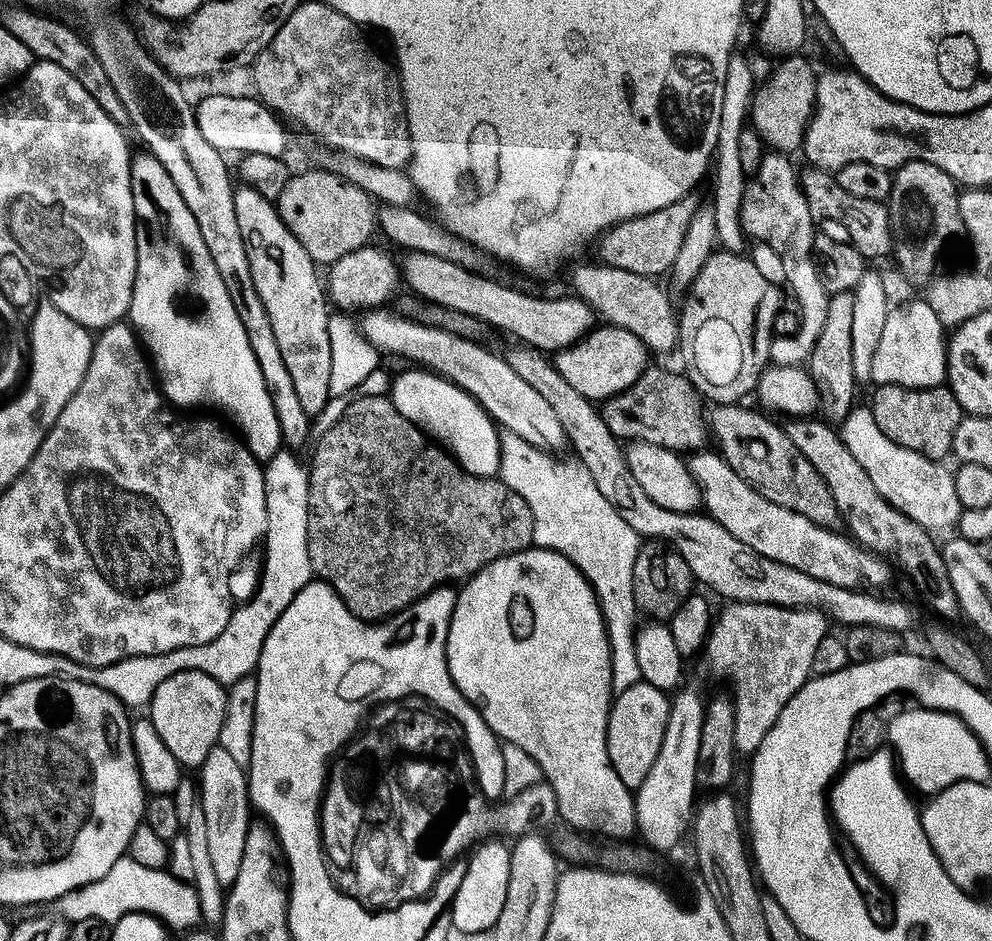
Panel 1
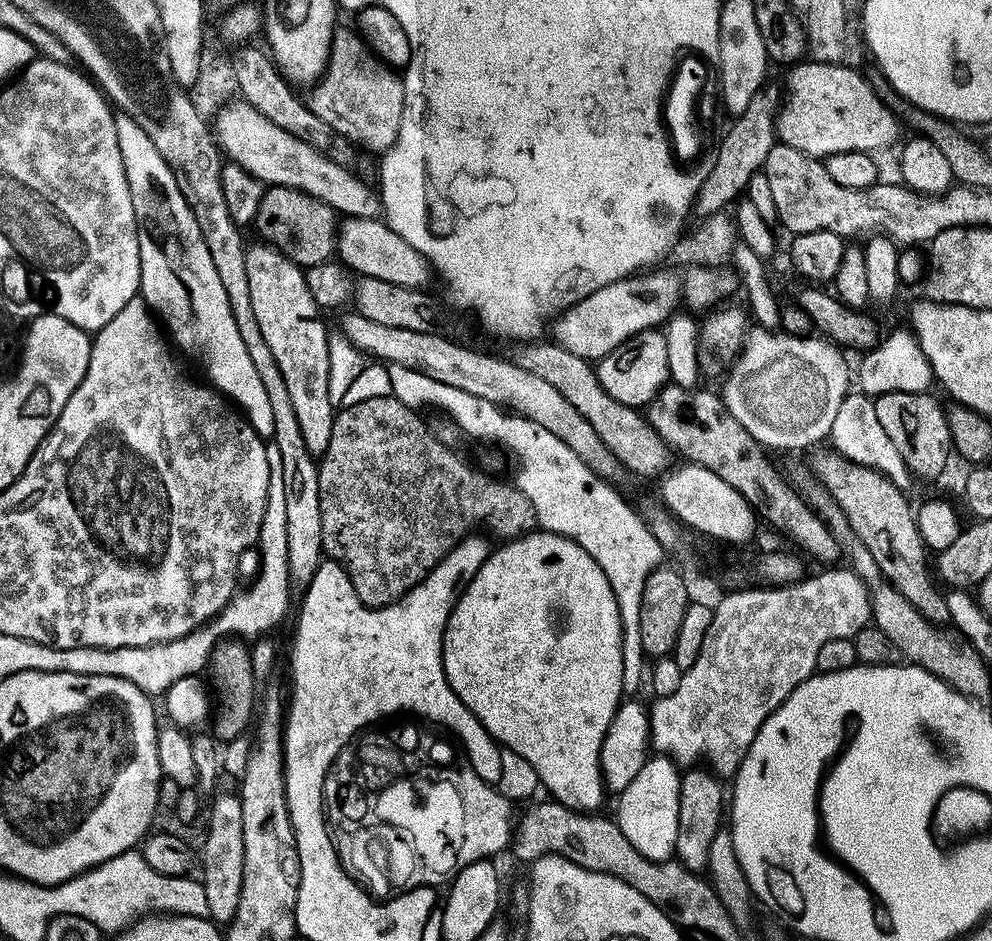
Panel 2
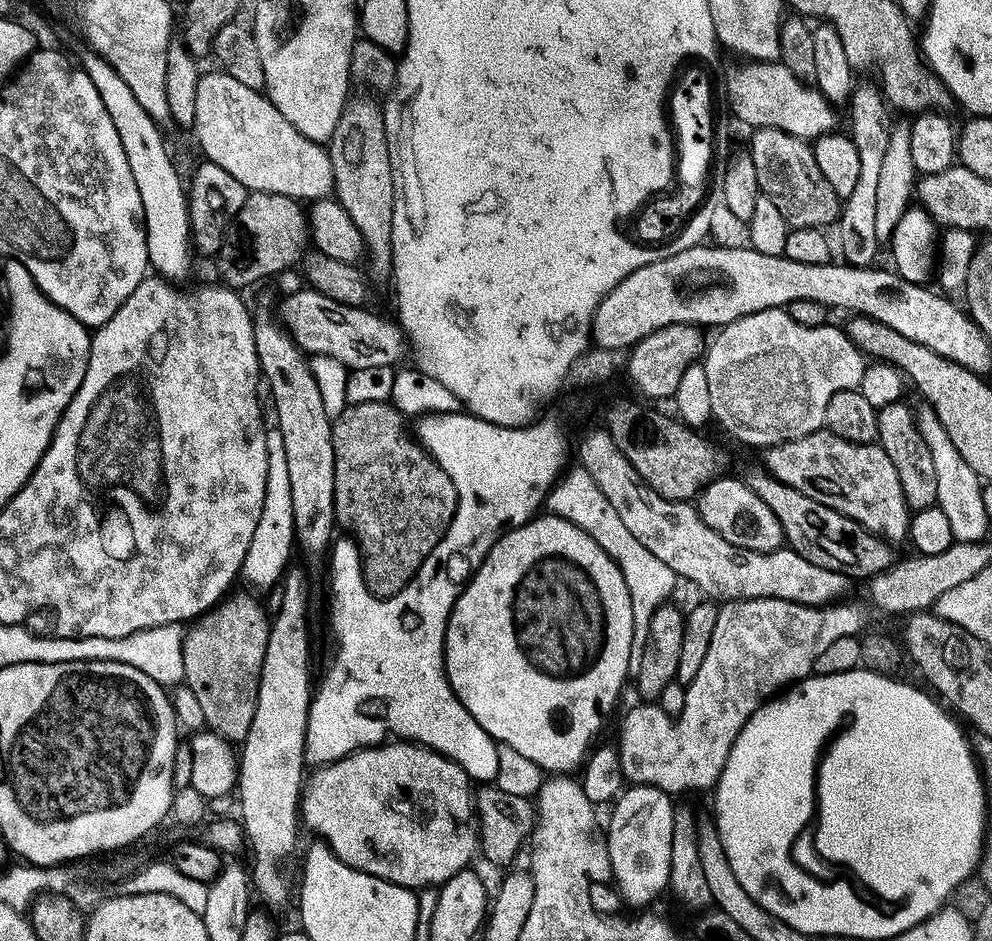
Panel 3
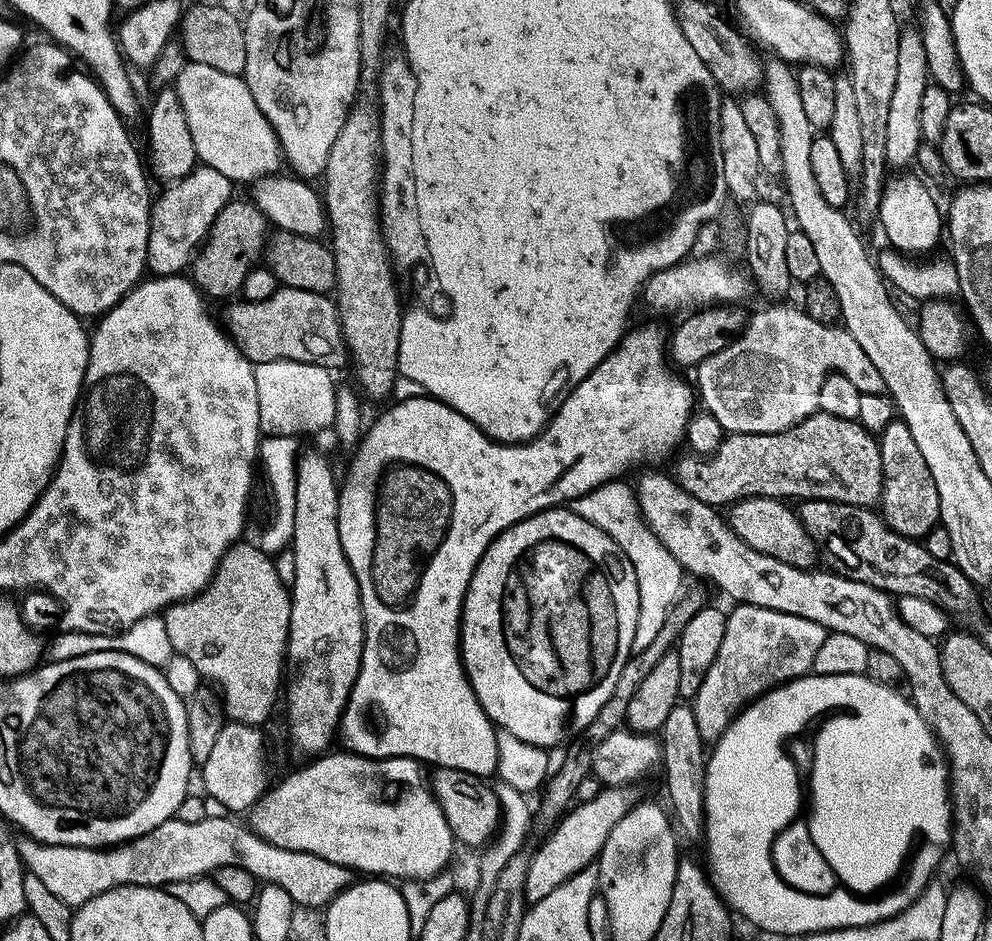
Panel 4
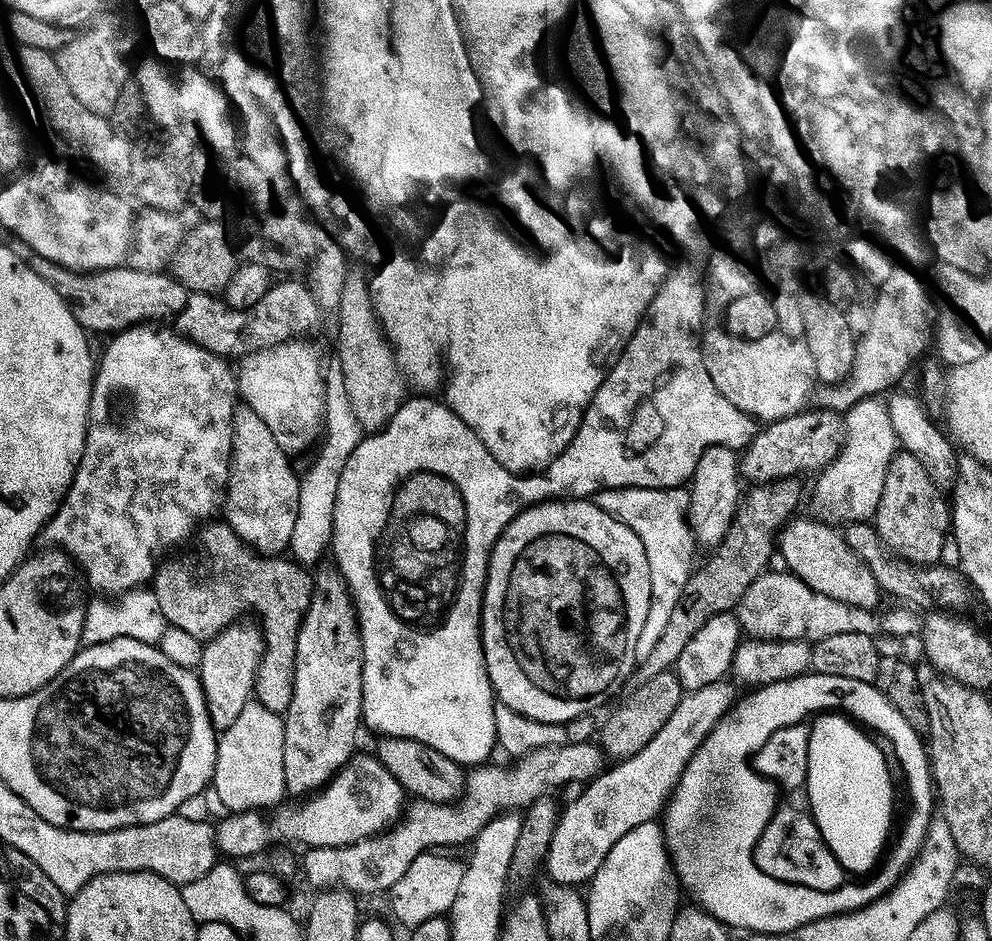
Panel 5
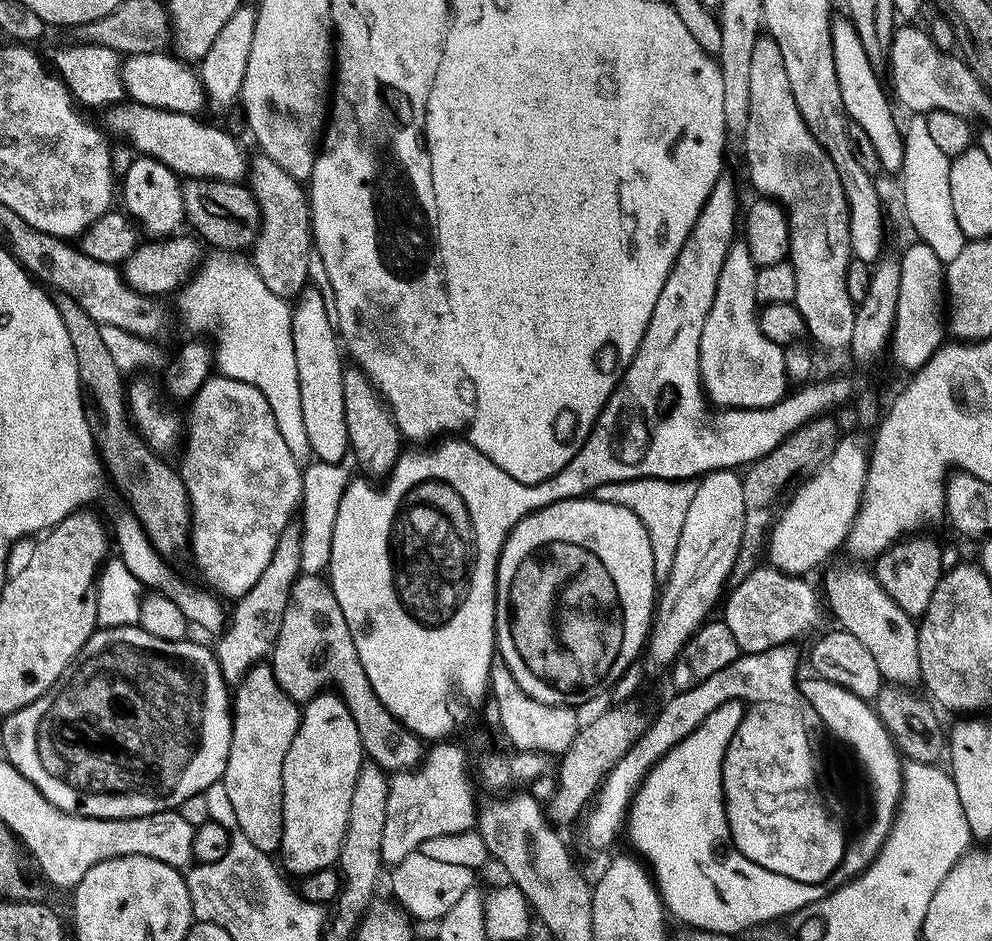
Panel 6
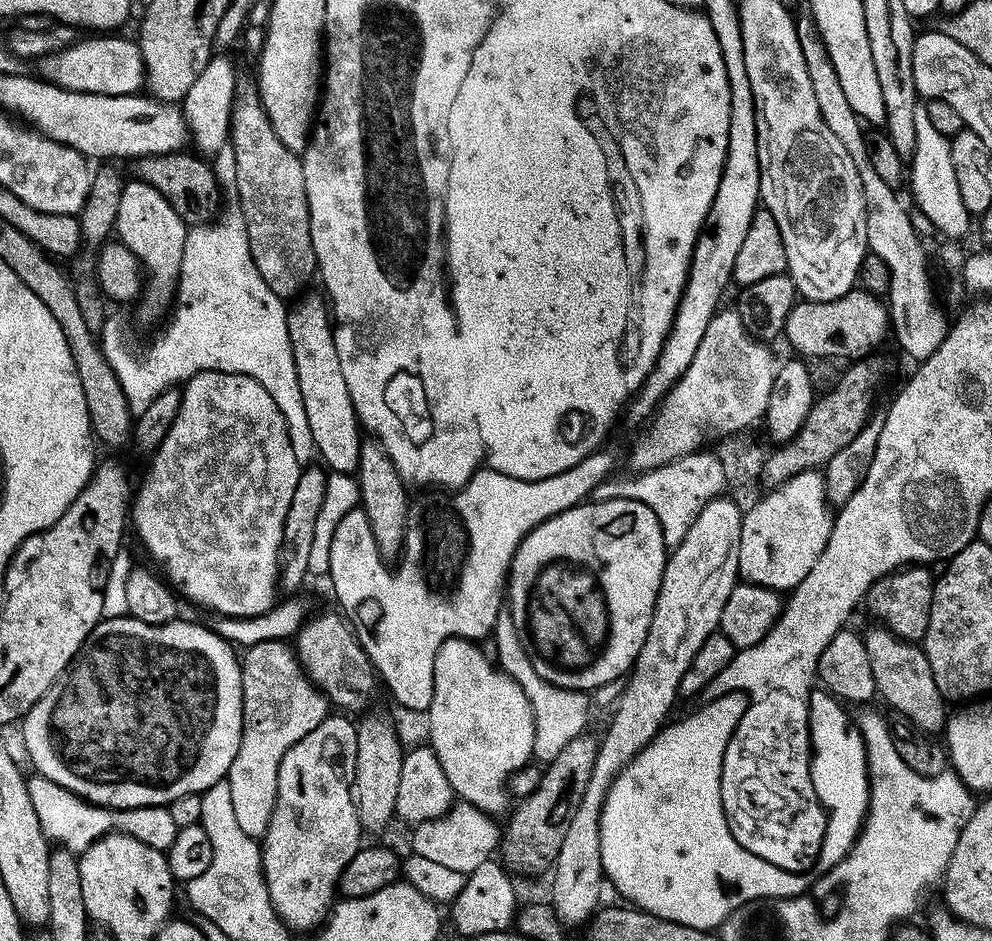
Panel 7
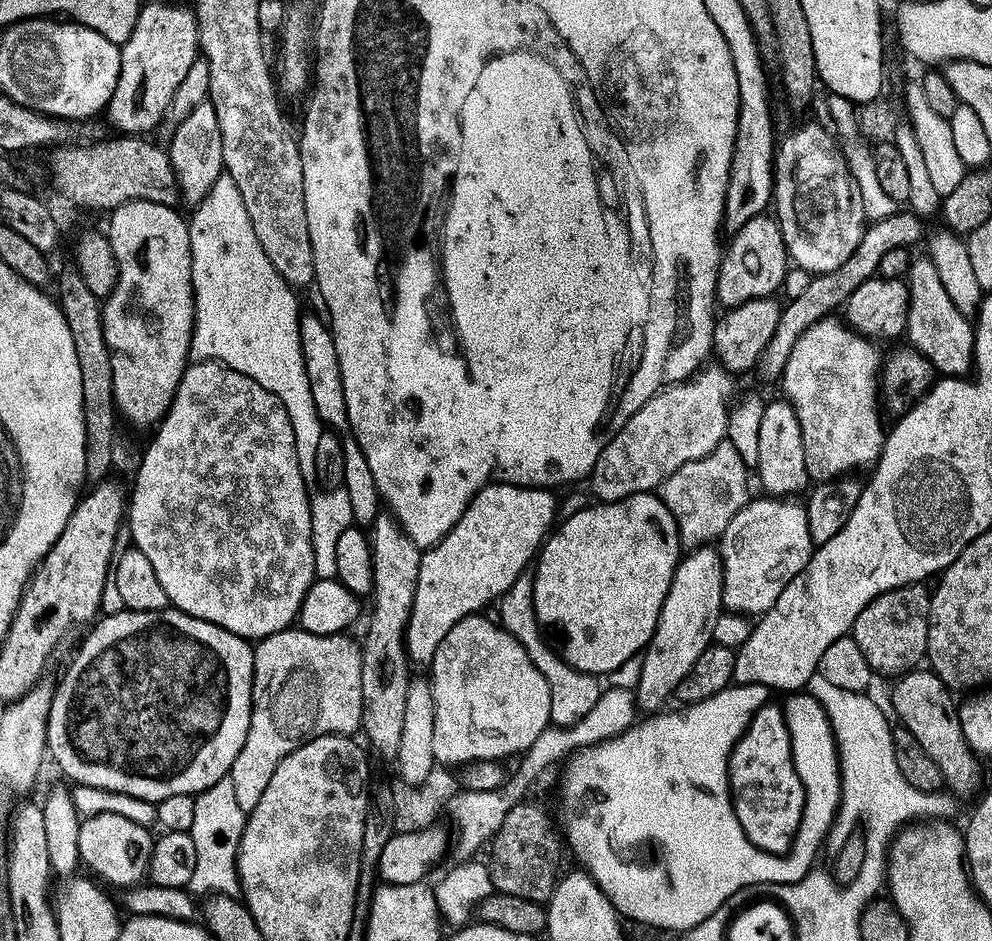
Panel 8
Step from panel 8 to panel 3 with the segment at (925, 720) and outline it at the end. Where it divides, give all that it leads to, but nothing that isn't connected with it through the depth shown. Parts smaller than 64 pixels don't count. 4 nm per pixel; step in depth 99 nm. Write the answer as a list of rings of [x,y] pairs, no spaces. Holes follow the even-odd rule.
[[[724,474],[711,480],[700,493],[694,507],[710,530],[722,534],[726,542],[739,548],[777,552],[785,543],[784,531],[778,518],[774,518],[774,510],[770,510],[770,506],[766,506],[766,502],[762,502],[762,498],[758,498],[758,494],[754,494],[754,490],[750,490],[743,479],[731,480],[728,474]]]

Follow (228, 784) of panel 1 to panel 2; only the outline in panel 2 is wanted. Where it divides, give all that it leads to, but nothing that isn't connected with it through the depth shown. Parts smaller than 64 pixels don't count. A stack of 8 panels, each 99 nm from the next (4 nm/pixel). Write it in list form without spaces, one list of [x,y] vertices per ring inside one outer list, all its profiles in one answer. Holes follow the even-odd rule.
[[[217,795],[208,816],[208,833],[204,836],[204,876],[208,916],[217,925],[232,923],[238,910],[238,898],[242,898],[242,866],[244,865],[244,843],[242,842],[242,806],[239,795]]]

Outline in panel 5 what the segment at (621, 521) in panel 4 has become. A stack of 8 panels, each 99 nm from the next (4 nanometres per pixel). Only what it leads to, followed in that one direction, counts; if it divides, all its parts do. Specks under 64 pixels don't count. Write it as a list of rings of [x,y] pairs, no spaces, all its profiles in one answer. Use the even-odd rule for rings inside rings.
[[[687,487],[678,488],[604,488],[596,493],[594,503],[602,510],[618,518],[638,536],[642,542],[642,550],[646,552],[646,566],[650,570],[650,610],[646,614],[646,622],[642,626],[642,634],[638,634],[638,642],[634,642],[634,661],[645,660],[650,649],[655,646],[662,629],[678,603],[678,598],[686,586],[688,577],[694,571],[692,564],[692,529],[688,526]]]

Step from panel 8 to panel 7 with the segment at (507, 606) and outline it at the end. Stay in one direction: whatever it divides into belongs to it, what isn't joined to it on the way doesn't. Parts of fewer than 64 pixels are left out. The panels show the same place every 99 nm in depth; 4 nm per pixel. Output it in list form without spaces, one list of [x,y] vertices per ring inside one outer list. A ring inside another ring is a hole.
[[[500,611],[496,619],[496,626],[492,629],[490,636],[491,639],[496,639],[494,656],[499,667],[503,668],[505,674],[510,678],[514,678],[514,682],[518,682],[518,686],[522,686],[522,690],[532,707],[532,713],[534,714],[533,757],[540,762],[558,758],[558,754],[562,754],[562,749],[568,743],[574,742],[574,738],[585,735],[587,728],[584,727],[588,724],[589,693],[559,688],[550,682],[546,682],[538,675],[532,665],[532,656],[526,647],[526,641],[514,626],[514,618],[511,612]]]

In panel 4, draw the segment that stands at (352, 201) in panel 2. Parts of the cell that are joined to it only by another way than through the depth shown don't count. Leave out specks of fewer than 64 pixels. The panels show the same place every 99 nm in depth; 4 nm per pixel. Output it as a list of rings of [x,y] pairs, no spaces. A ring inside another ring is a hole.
[[[188,62],[178,74],[174,87],[186,113],[186,126],[190,126],[190,138],[194,138],[196,158],[201,165],[213,167],[233,182],[251,182],[281,171],[278,138],[262,110],[258,110],[258,102],[254,102],[254,94],[250,94],[243,78],[222,73],[212,66]]]

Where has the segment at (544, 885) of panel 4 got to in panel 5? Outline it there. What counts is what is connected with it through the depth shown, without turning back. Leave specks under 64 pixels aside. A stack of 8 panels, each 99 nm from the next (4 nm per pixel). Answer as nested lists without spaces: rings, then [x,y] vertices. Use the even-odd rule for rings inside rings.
[[[719,680],[682,695],[662,729],[642,750],[605,769],[585,785],[579,799],[563,807],[544,863],[553,883],[580,886],[580,883],[591,881],[610,847],[623,834],[628,834],[634,826],[651,823],[661,815],[688,760],[735,701],[736,693],[728,683]]]

